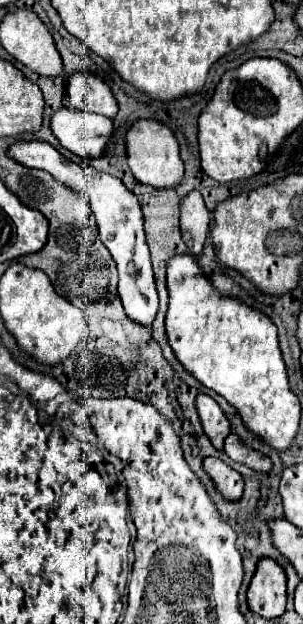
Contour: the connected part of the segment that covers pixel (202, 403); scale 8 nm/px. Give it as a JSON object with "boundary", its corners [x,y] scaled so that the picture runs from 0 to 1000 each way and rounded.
{"boundary":[[[653,631],[647,635],[647,657],[653,657],[667,686],[673,686],[680,699],[693,702],[700,715],[713,721],[733,721],[739,702],[759,696],[759,676],[739,667],[733,654],[686,631]]]}

